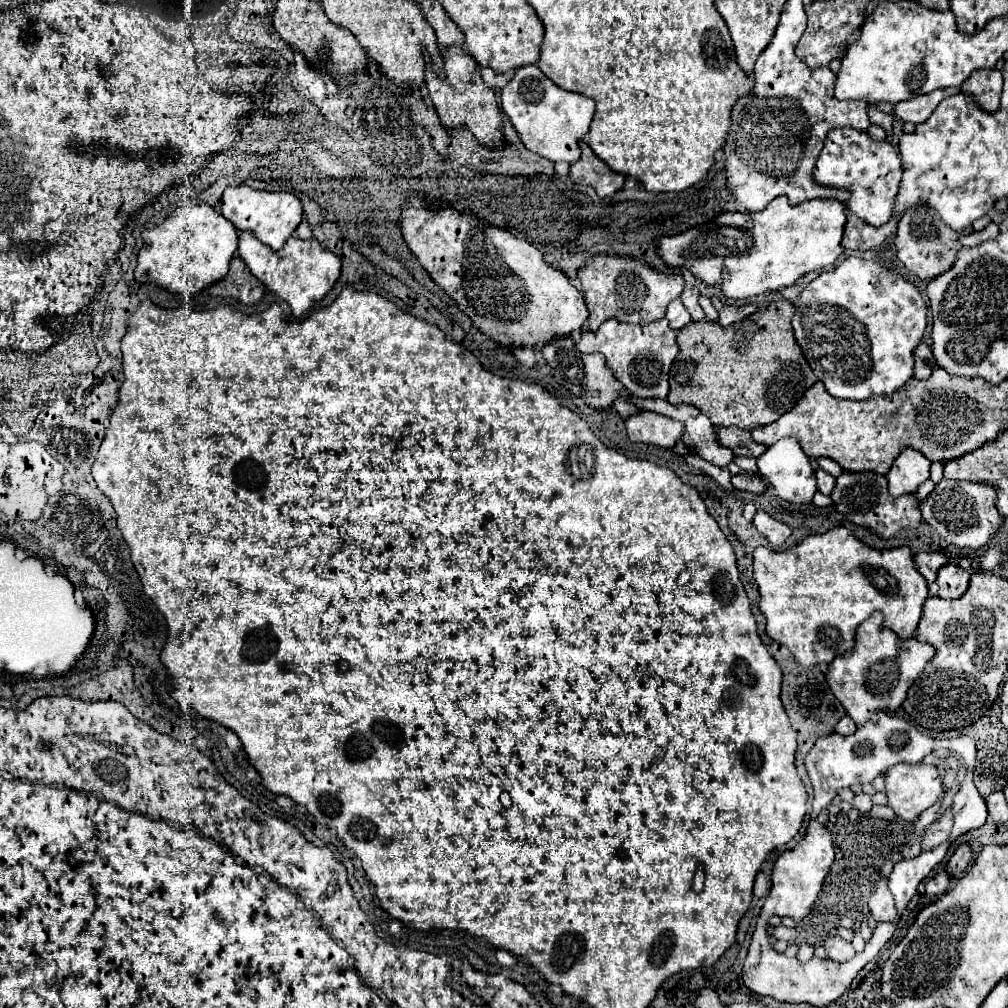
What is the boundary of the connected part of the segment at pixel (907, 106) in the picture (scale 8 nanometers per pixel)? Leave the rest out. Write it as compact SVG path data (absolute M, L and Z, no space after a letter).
M948 87L932 91L924 97L914 97L912 101L904 101L900 105L894 105L894 117L902 119L904 123L922 123L932 115L932 111L938 107L938 103L944 97L956 95L960 91L958 87Z

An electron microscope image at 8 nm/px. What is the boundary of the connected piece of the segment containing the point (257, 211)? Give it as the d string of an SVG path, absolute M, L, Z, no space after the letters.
M240 185L240 187L228 187L224 191L222 199L222 215L232 221L238 229L250 229L264 245L278 251L288 237L296 231L296 227L302 221L302 203L296 195L286 191L256 191L252 187Z

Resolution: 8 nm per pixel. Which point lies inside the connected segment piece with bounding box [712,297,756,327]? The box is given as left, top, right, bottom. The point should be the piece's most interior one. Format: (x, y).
(729, 314)

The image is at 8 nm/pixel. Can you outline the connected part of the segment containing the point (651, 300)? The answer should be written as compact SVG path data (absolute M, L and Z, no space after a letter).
M596 253L578 269L578 279L582 283L584 301L590 313L588 327L594 331L600 327L602 321L610 317L638 325L658 321L666 315L668 303L680 297L684 289L684 277L680 273L678 275L662 273L642 257L632 257L632 255L626 257L626 255Z

